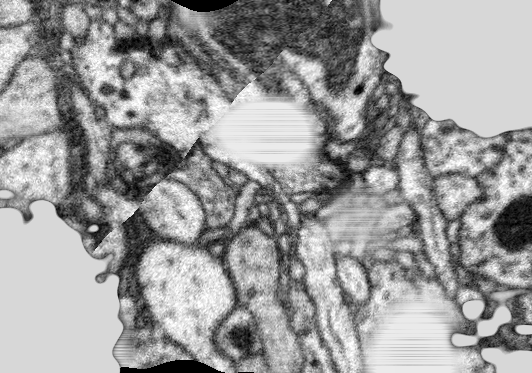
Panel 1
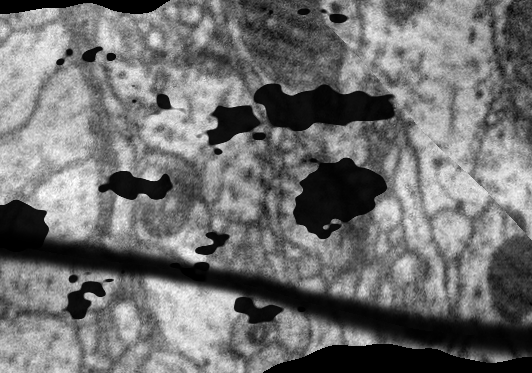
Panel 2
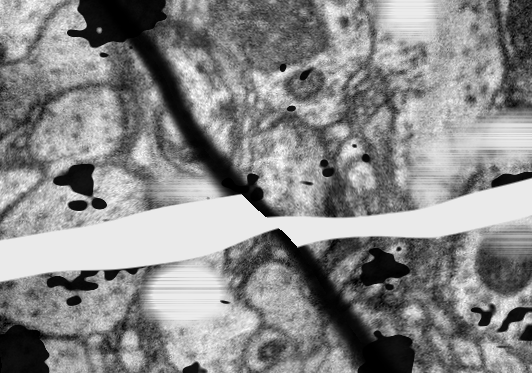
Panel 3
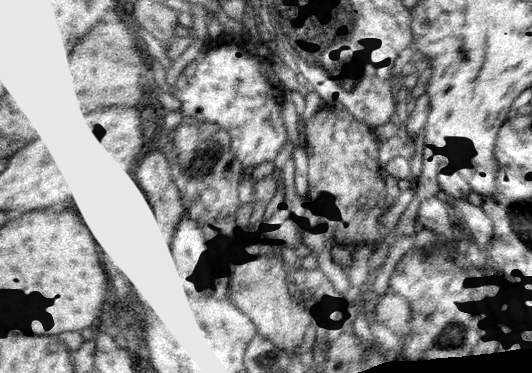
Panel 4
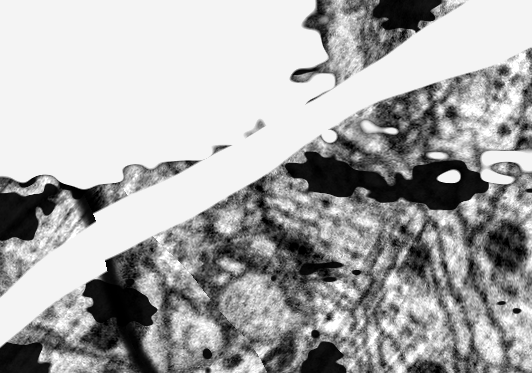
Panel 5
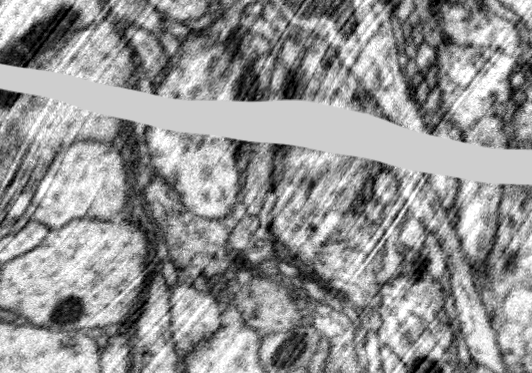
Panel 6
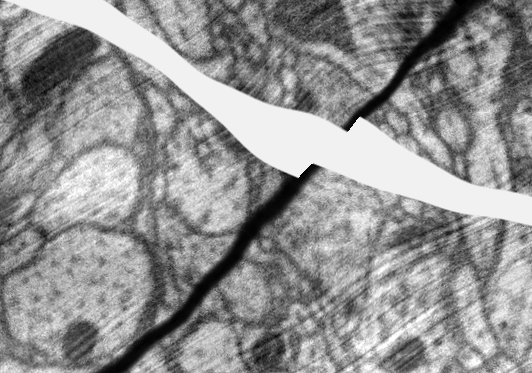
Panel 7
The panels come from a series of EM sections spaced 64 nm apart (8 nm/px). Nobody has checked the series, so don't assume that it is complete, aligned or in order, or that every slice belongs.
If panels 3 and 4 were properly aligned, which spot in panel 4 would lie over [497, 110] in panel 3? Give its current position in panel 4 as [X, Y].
[515, 108]

